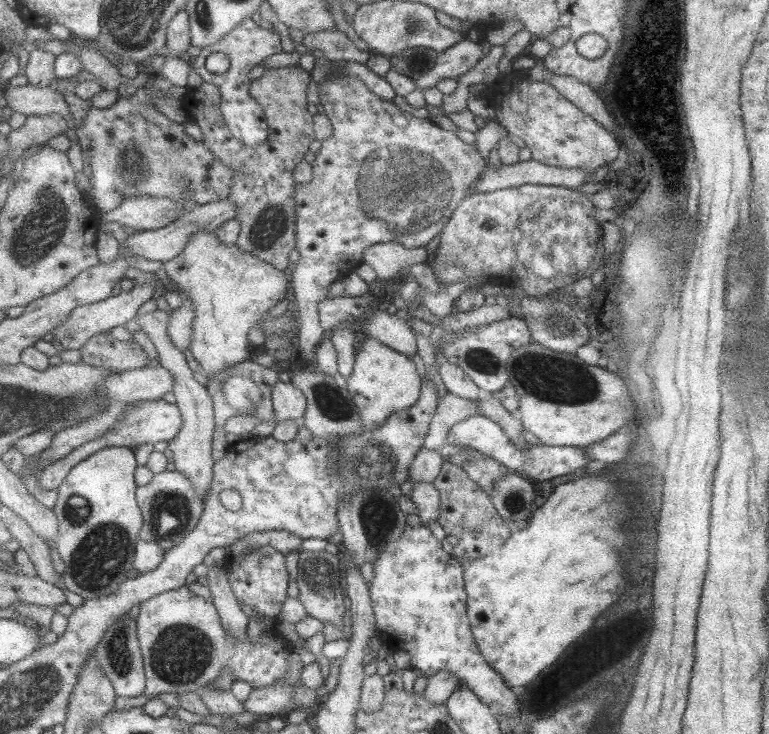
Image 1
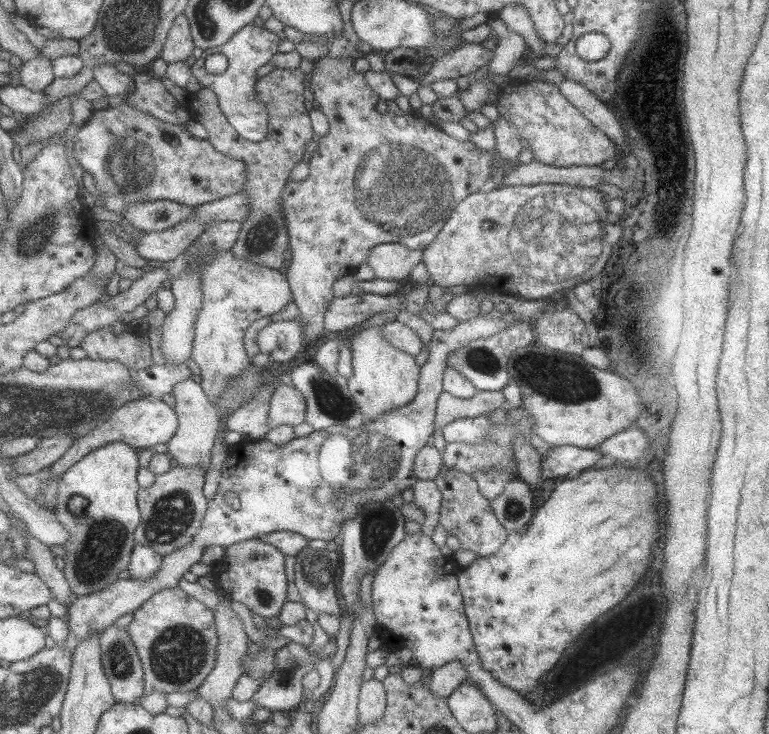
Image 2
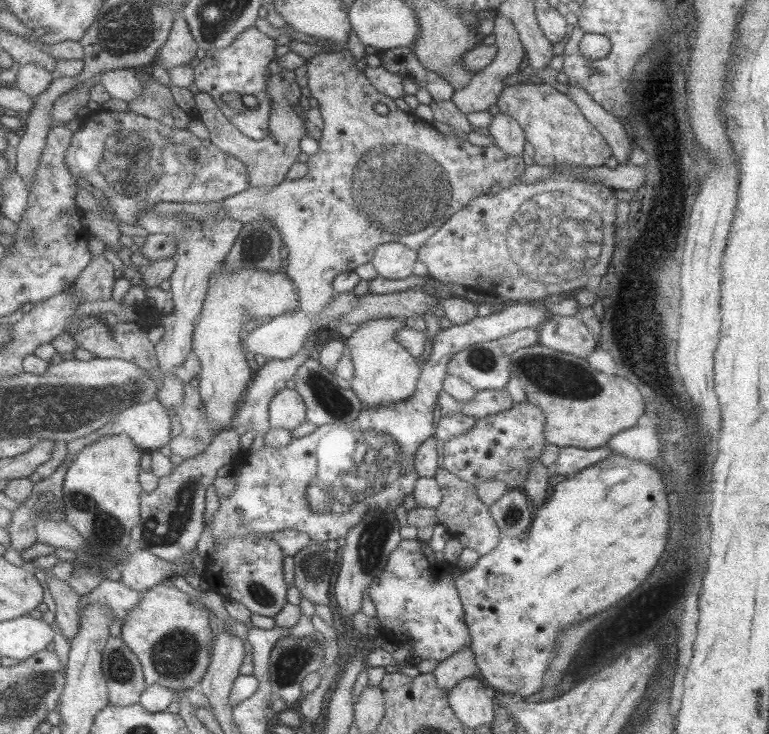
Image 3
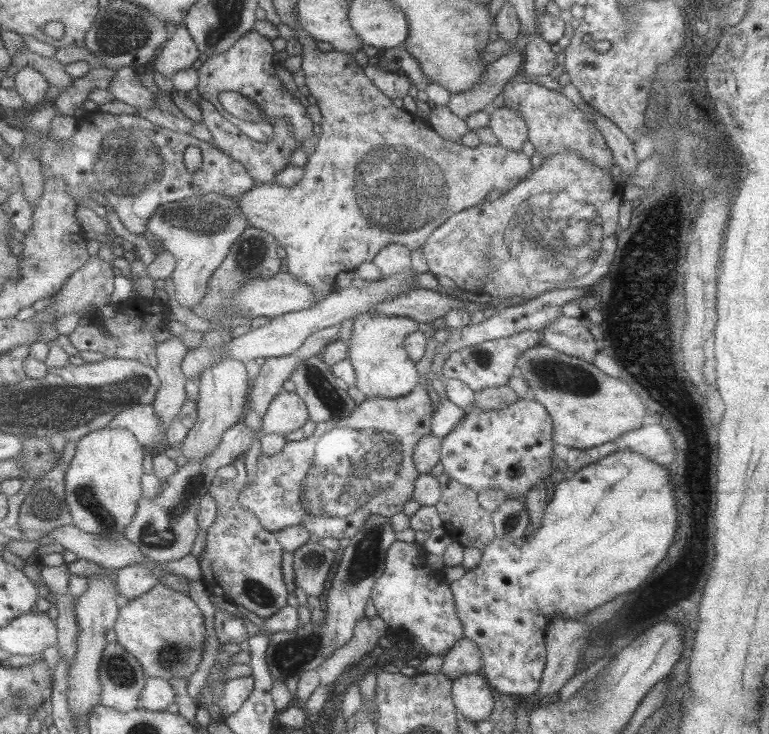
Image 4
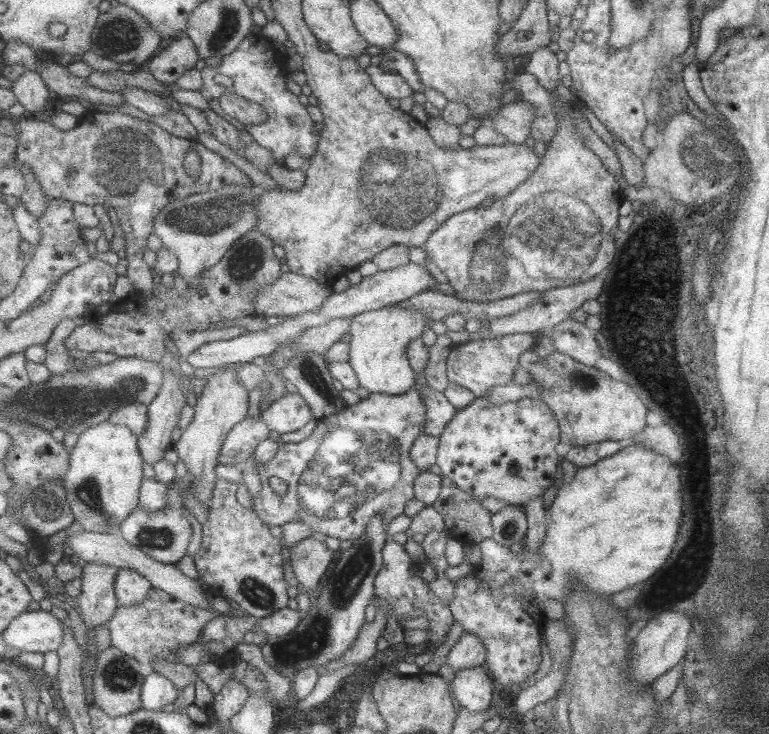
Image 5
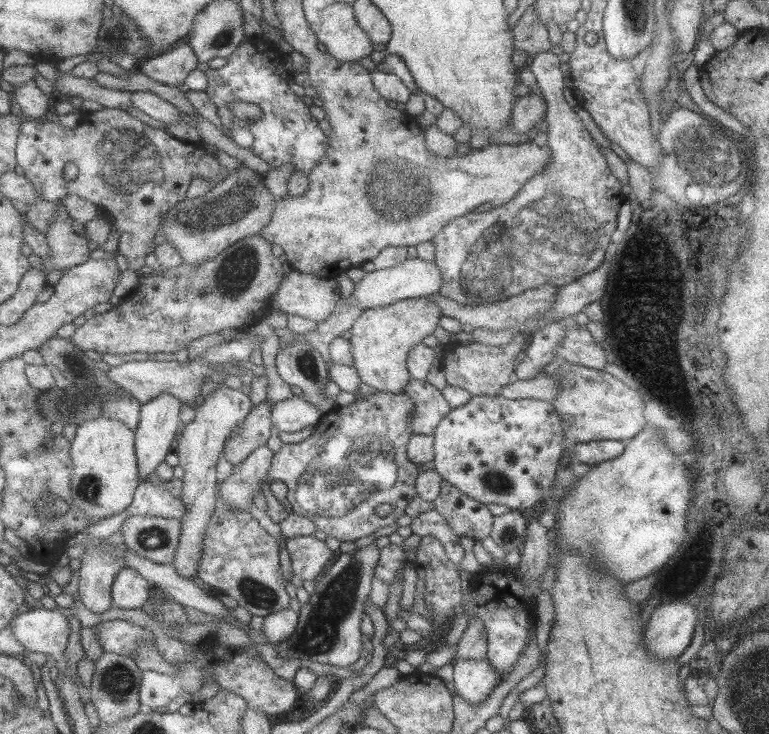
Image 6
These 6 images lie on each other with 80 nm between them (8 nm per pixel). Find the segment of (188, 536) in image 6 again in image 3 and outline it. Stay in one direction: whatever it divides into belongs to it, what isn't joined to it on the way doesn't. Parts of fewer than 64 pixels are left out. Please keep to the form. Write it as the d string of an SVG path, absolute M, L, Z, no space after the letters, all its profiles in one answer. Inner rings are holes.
M219 266L211 275L206 300L195 325L194 353L200 362L197 392L213 436L233 423L237 404L241 402L239 398L251 378L251 370L239 352L241 324L259 316L274 317L295 311L298 308L296 287L285 273L279 271L240 268L237 272L228 272L224 266Z

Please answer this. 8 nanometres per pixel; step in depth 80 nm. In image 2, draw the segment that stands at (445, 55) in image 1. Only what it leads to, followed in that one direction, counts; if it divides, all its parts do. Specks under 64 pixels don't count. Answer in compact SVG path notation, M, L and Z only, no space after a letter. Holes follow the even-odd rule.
M461 43L437 58L419 83L429 84L435 80L455 80L458 76L468 76L486 66L491 58L492 52L485 50L480 44Z

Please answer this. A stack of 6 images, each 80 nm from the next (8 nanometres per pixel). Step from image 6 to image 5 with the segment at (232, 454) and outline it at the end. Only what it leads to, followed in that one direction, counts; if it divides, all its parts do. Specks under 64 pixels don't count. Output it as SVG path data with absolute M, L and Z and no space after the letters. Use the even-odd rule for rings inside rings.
M261 415L256 418L247 418L240 424L235 424L230 433L223 440L221 455L218 464L243 465L251 457L253 450L263 440L268 438L269 430Z

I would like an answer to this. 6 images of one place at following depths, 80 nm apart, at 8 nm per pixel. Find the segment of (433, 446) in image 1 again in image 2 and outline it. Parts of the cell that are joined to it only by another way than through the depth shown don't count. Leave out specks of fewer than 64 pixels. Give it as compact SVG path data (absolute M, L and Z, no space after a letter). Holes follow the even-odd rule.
M442 390L436 401L433 428L442 432L443 426L457 420L457 418L489 417L493 411L506 408L505 398L500 391L477 391L471 398L463 399L449 395Z

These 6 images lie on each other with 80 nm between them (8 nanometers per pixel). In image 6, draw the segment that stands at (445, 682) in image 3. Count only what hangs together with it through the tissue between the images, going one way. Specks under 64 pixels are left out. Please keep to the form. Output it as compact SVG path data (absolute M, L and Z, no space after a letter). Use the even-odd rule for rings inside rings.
M471 617L457 643L453 659L485 659L487 632L480 618Z

